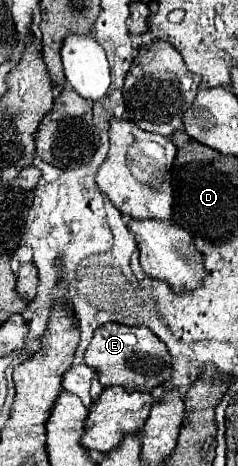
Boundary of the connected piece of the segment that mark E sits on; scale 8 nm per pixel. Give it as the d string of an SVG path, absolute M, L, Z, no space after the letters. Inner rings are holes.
M118 323L100 325L84 353L84 363L98 373L98 381L104 387L120 385L126 391L150 391L170 379L170 355L162 341L154 337L146 327L128 327Z

